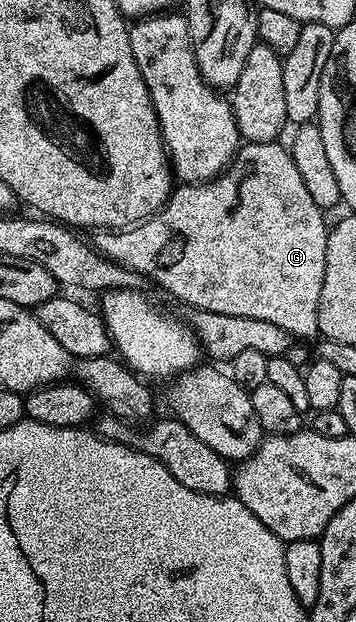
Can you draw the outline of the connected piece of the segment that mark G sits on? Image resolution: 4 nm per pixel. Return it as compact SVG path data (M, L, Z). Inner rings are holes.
M281 141L246 142L239 145L237 154L229 166L209 182L182 184L171 193L166 205L158 213L145 218L136 226L128 226L125 230L100 230L92 238L92 245L108 260L126 266L136 273L150 278L163 286L174 298L187 302L187 307L208 312L224 312L224 316L248 316L252 320L268 320L268 324L276 324L276 328L284 328L298 340L310 340L318 334L318 305L320 304L320 288L324 288L324 268L326 267L326 236L328 233L327 215L312 201L312 195L304 185L300 171L296 169L296 160L292 160L289 149L281 146Z

